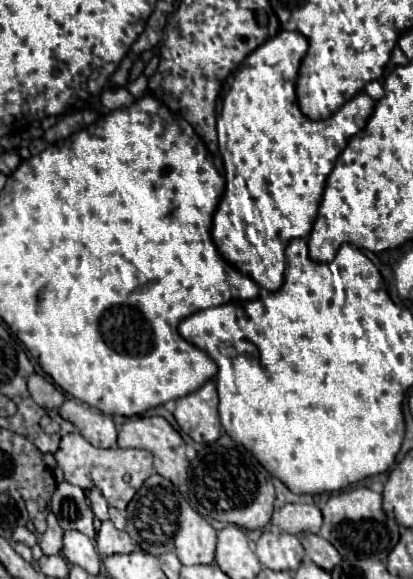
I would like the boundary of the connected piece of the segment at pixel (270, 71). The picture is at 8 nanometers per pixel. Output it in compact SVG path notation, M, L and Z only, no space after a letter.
M283 30L261 44L243 60L239 66L241 70L237 68L231 90L223 98L223 110L216 123L218 147L225 170L225 192L213 218L213 242L229 264L269 292L275 292L283 284L285 248L289 240L305 238L311 232L325 190L325 180L333 170L337 156L347 146L349 138L365 128L365 122L369 120L375 106L375 102L365 92L361 92L345 102L329 120L309 120L305 114L301 114L295 98L295 82L305 52L307 38L289 30Z

